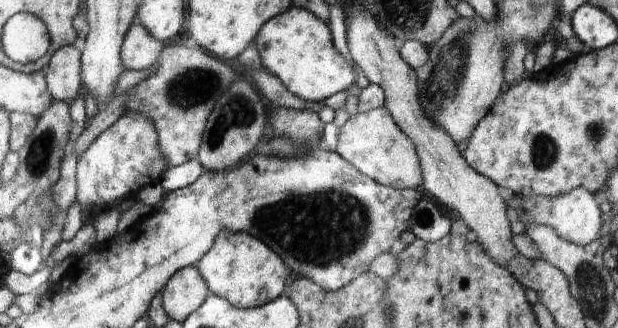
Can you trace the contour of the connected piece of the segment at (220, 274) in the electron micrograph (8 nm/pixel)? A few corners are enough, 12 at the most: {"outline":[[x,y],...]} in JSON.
{"outline":[[226,229],[195,265],[211,294],[246,309],[279,298],[289,273]]}

